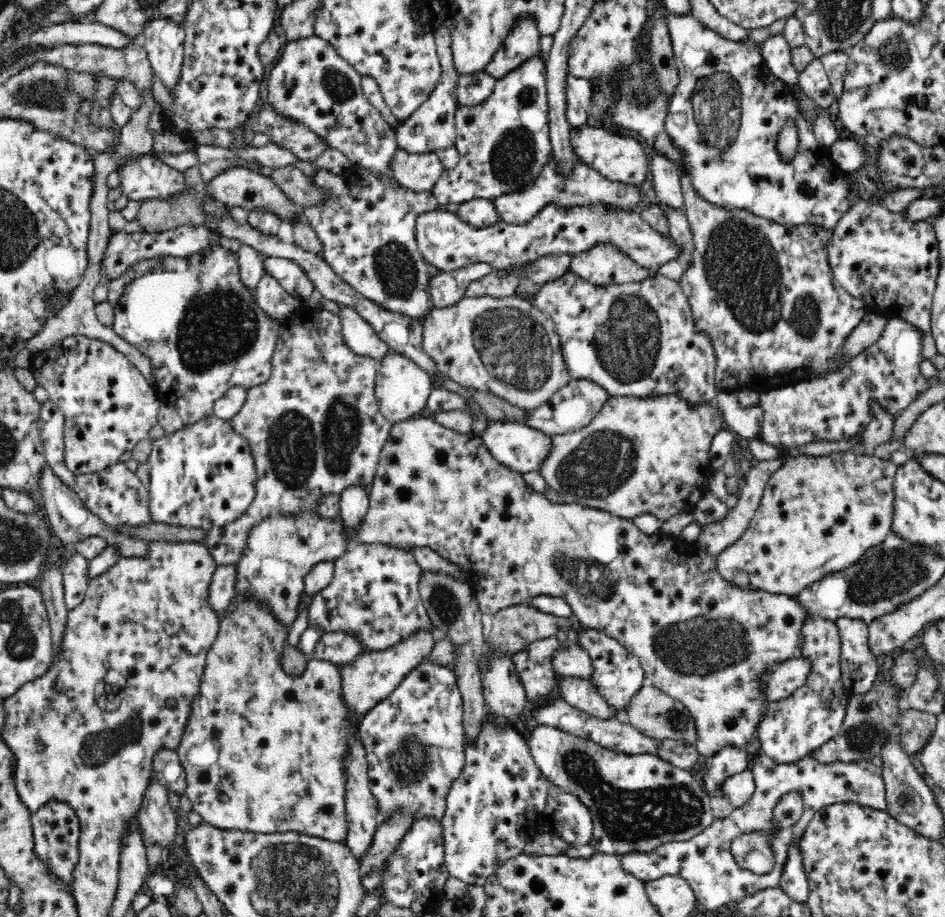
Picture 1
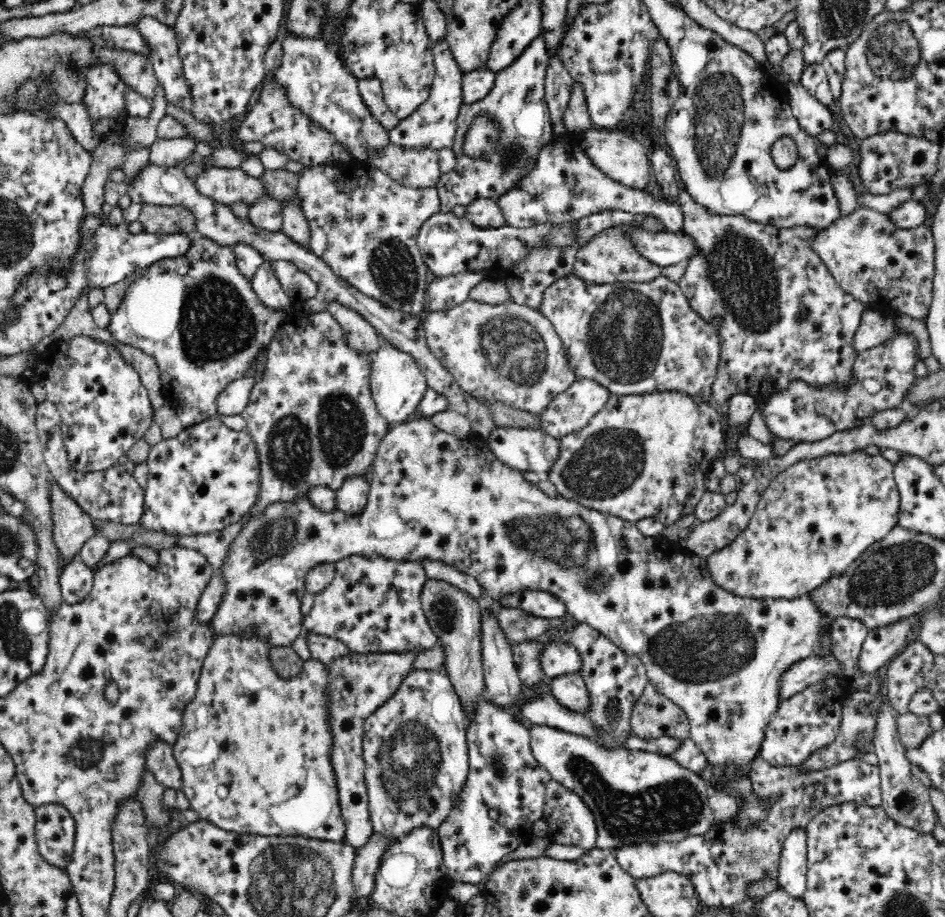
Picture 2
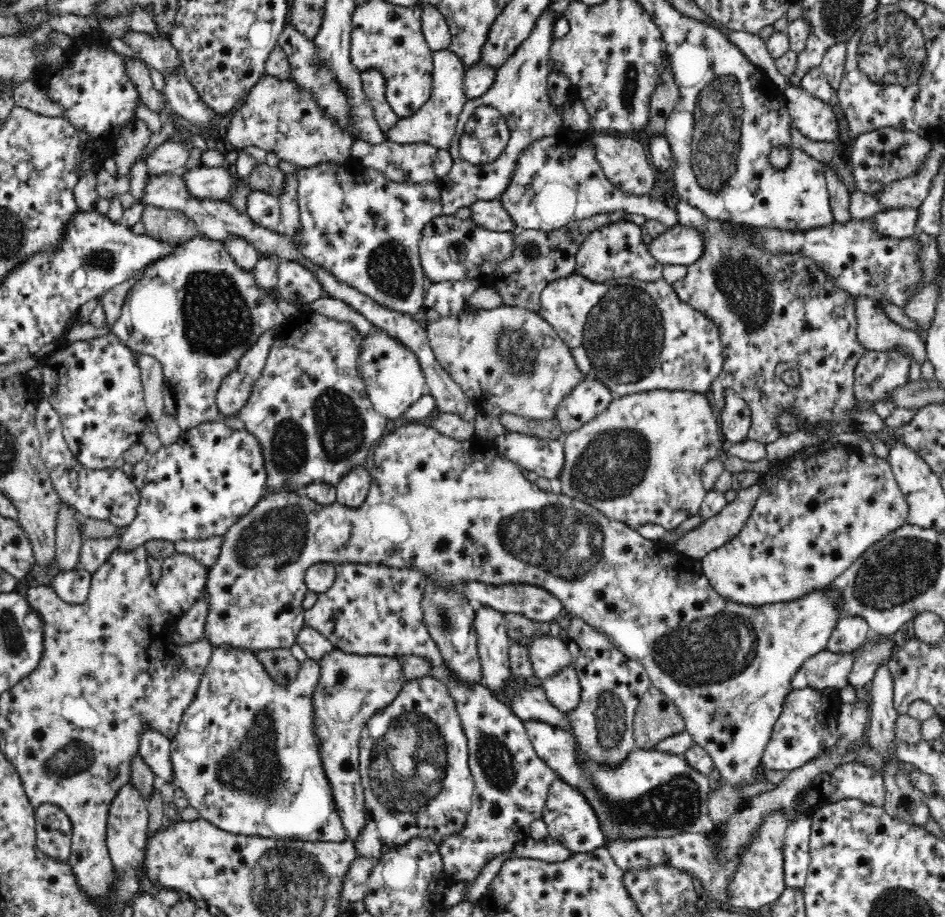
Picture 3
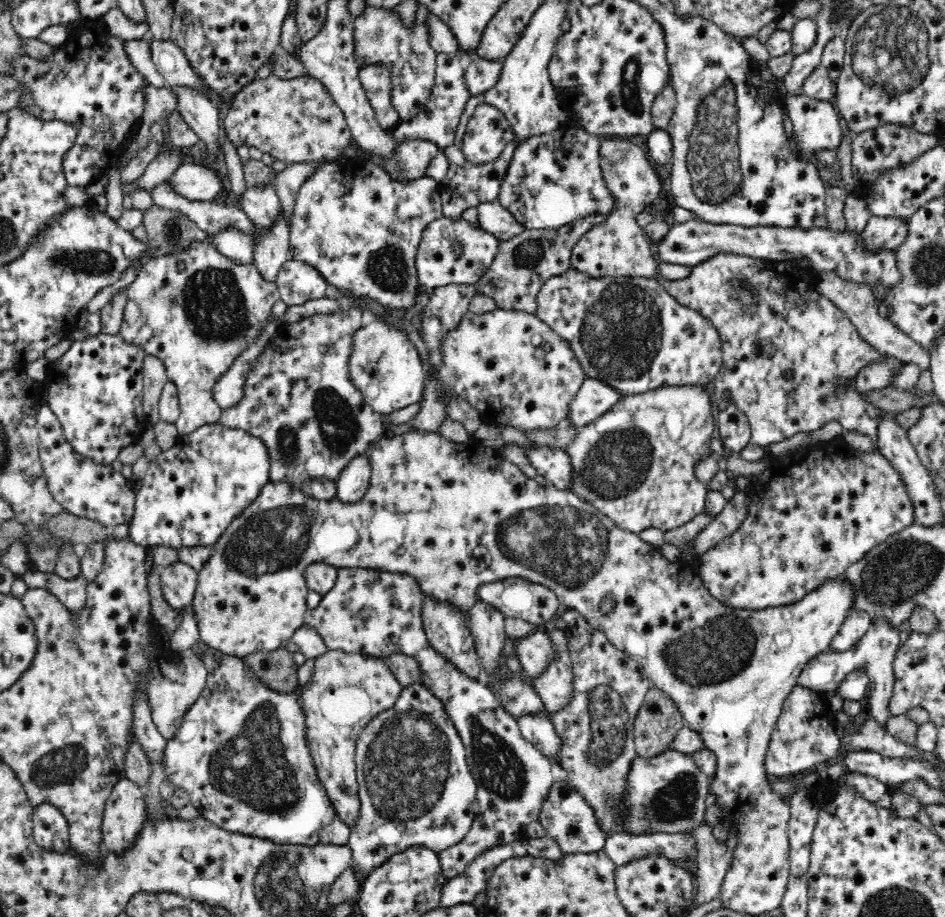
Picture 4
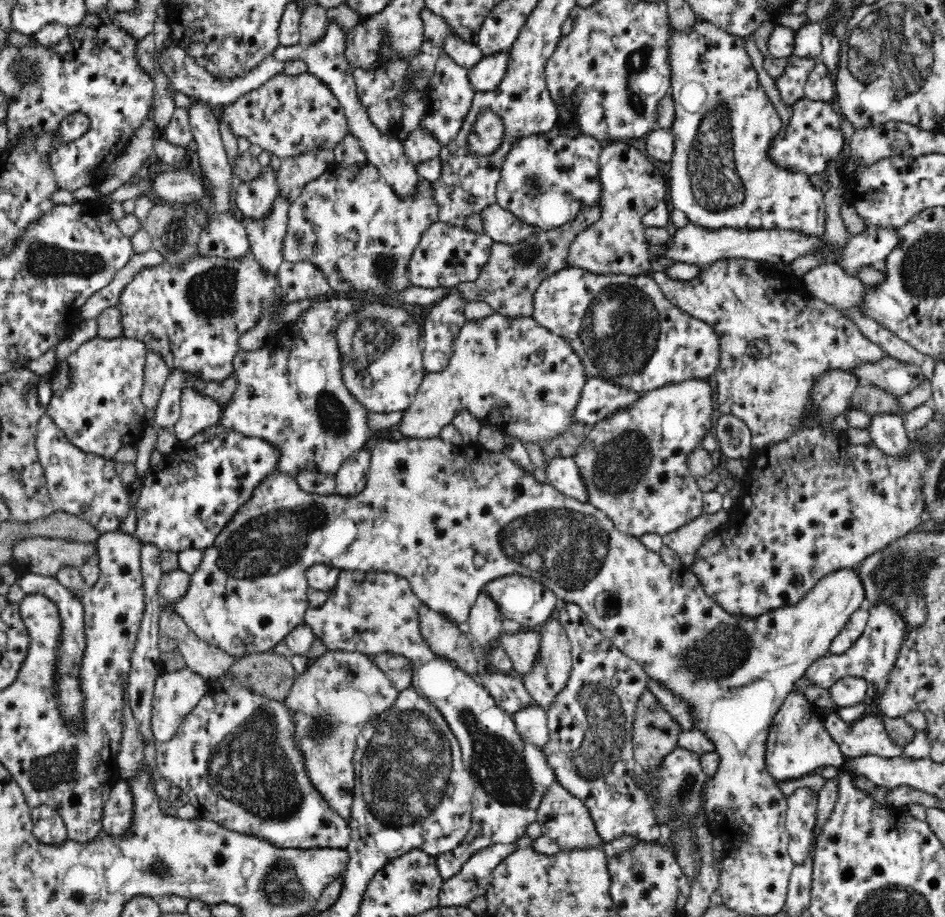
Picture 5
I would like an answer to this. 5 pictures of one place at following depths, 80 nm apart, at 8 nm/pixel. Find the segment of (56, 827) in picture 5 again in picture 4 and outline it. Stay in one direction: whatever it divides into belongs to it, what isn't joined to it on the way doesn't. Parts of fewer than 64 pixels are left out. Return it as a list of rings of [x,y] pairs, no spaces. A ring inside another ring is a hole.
[[[45,803],[34,808],[33,836],[44,851],[66,854],[71,850],[68,821],[52,804]]]

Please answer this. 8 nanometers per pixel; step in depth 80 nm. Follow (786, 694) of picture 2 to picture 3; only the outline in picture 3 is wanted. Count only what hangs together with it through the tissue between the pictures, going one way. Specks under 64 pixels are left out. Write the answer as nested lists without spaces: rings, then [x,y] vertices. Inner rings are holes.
[[[860,647],[852,655],[824,650],[805,660],[791,676],[788,691],[826,687],[844,688]]]

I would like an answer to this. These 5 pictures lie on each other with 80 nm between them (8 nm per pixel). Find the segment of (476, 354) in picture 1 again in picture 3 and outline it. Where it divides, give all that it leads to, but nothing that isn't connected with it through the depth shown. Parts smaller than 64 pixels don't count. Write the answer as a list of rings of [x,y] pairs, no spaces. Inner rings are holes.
[[[468,304],[450,316],[433,317],[434,320],[426,323],[425,330],[438,363],[452,375],[476,408],[484,409],[492,416],[506,411],[530,419],[551,420],[556,405],[584,379],[574,365],[569,348],[537,311],[513,305],[486,309]]]

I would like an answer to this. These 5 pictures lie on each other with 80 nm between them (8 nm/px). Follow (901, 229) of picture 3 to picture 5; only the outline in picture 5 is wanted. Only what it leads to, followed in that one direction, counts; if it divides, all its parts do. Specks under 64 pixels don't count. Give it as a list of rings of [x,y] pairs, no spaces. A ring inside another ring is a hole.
[[[868,225],[860,234],[853,235],[845,246],[844,272],[854,275],[864,265],[884,261],[900,244],[898,230],[892,225]]]

